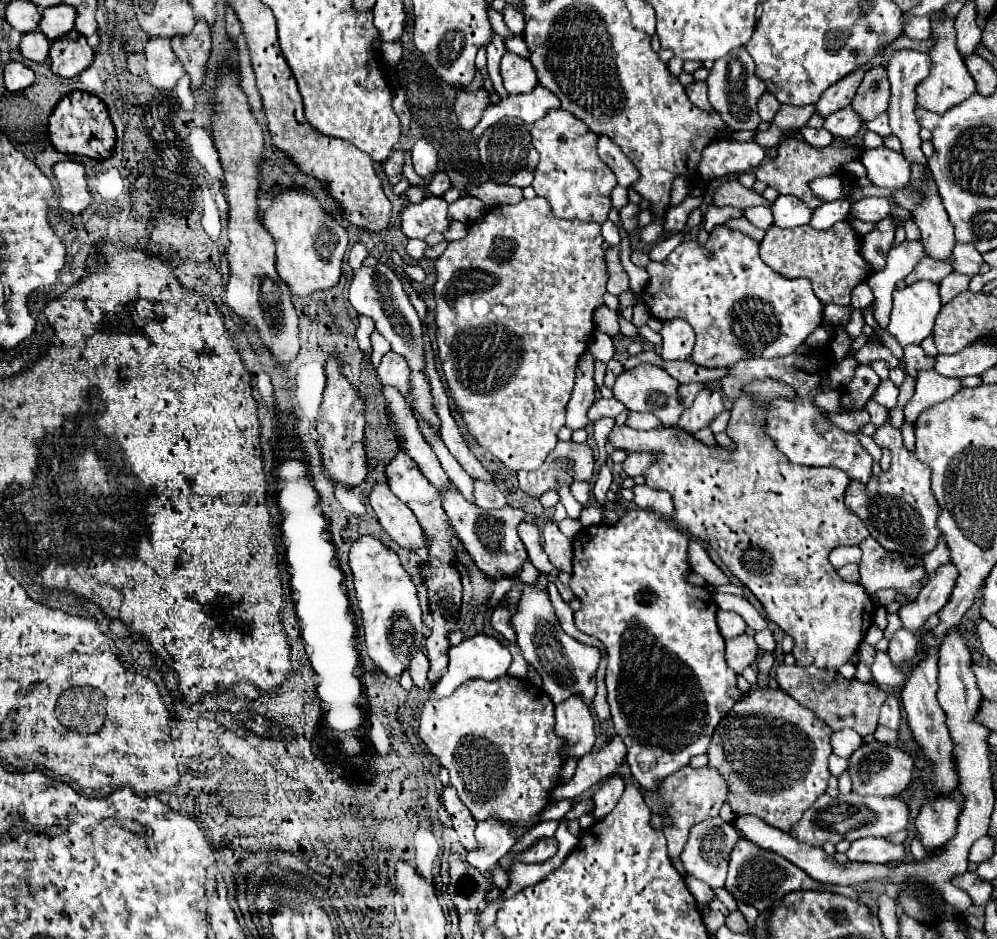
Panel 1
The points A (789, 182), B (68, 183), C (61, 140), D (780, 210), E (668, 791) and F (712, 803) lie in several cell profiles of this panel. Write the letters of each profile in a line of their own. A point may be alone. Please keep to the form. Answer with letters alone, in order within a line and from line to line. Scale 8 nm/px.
A
B
C
D
E F

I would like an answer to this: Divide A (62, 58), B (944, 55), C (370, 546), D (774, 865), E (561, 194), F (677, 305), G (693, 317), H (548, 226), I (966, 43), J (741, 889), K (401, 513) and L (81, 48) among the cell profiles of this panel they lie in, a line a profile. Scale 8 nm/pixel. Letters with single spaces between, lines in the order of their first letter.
A L
B
C
D J
E
F G
H
I
K

